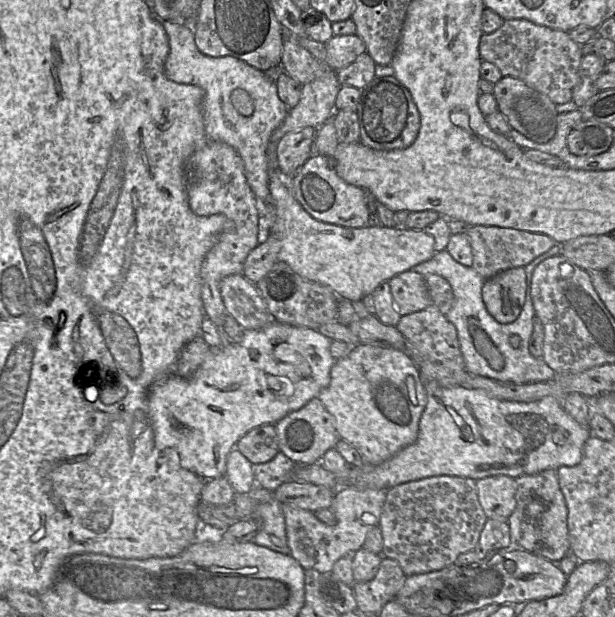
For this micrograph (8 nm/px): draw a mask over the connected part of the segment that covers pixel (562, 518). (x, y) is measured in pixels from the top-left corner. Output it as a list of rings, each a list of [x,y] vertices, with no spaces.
[[[548,469],[538,474],[515,478],[516,507],[508,518],[511,544],[507,551],[524,550],[552,562],[559,562],[570,551],[568,509],[560,489],[557,471]]]

